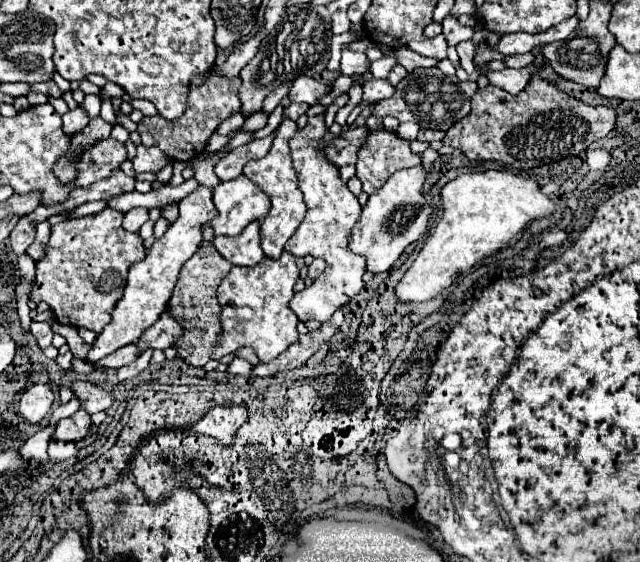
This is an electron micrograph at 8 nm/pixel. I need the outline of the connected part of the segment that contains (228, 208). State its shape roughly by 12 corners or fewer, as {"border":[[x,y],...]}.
{"border":[[246,176],[214,192],[214,236],[238,236],[270,212],[268,196]]}

